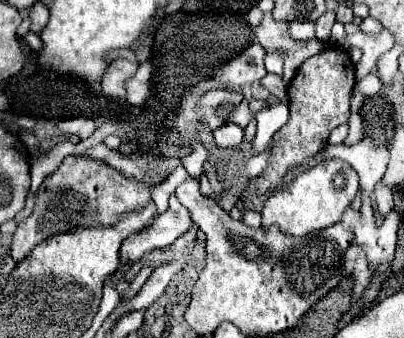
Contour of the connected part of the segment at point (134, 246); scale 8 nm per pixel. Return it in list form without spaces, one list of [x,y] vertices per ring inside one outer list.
[[[170,195],[170,207],[160,213],[154,223],[124,239],[120,247],[120,269],[128,263],[140,261],[146,253],[170,245],[176,237],[184,235],[192,225],[190,211],[180,205],[176,195]]]

